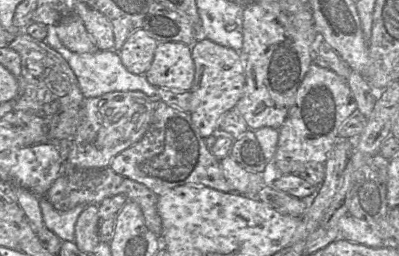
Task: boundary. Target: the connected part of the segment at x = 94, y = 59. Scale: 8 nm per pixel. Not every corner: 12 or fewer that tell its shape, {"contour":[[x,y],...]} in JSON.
{"contour":[[47,26],[46,43],[69,64],[85,98],[157,87],[132,74],[115,50],[76,53]]}

